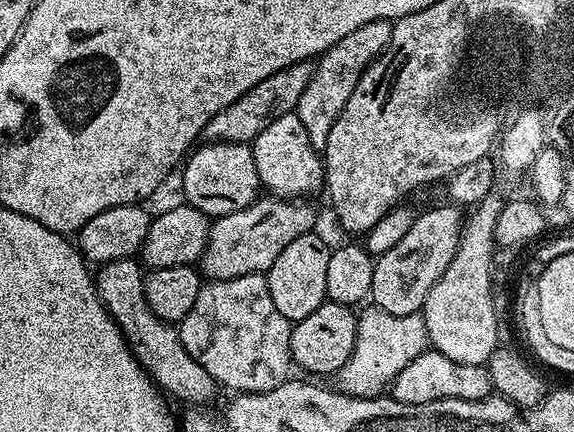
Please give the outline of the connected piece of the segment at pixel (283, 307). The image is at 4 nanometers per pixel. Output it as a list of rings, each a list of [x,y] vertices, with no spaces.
[[[309,231],[301,234],[301,238],[289,242],[289,246],[281,250],[277,262],[273,262],[273,266],[265,273],[269,295],[273,297],[277,310],[281,310],[281,314],[285,314],[285,318],[292,322],[313,314],[313,310],[317,310],[317,306],[327,300],[325,278],[332,245],[326,244],[321,237],[315,235],[314,231]]]

